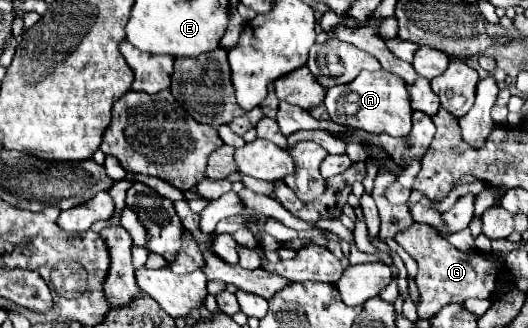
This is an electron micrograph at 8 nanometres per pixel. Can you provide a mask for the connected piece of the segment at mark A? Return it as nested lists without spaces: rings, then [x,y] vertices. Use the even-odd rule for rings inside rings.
[[[385,69],[361,71],[351,83],[327,89],[323,103],[331,119],[345,127],[363,129],[367,133],[389,133],[393,137],[407,137],[411,131],[411,95],[403,79]]]

